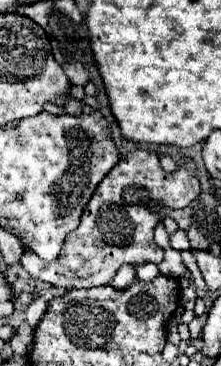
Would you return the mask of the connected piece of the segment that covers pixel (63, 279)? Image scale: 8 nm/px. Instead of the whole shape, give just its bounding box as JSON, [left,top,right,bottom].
[21,150,199,288]

